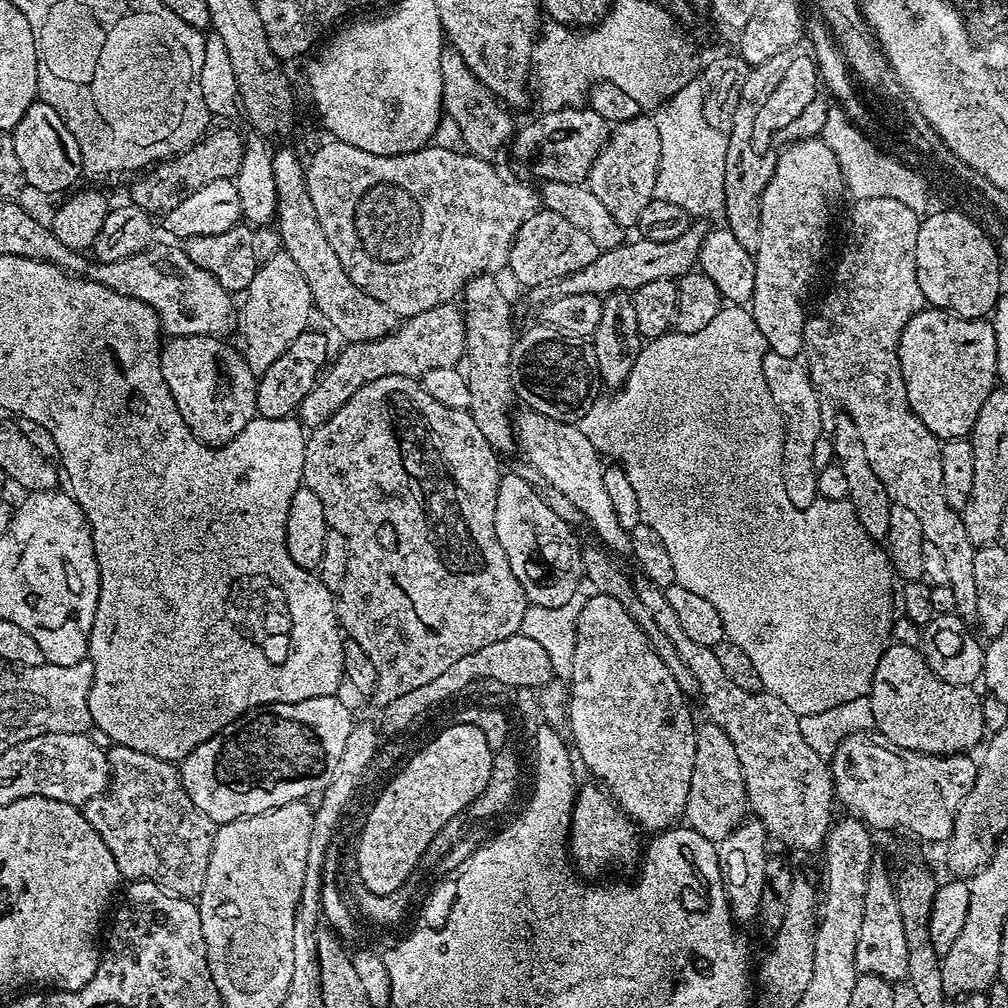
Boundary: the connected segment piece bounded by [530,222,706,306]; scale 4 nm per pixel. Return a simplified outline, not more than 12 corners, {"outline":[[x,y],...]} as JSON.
{"outline":[[706,228],[671,242],[629,239],[590,266],[531,289],[566,294],[634,293],[697,267]]}

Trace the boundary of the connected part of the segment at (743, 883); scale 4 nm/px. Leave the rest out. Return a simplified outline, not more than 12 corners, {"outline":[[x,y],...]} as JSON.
{"outline":[[745,818],[716,853],[737,925],[760,914],[770,837]]}

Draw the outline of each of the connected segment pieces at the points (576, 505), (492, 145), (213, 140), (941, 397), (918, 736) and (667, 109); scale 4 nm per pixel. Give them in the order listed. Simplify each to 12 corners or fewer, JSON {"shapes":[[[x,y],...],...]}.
{"shapes":[[[531,410],[519,447],[570,498],[609,551],[631,553],[629,529],[602,482],[606,464],[574,424]],[[445,49],[445,115],[465,149],[492,160],[513,113]],[[209,131],[141,171],[131,203],[163,218],[194,190],[233,181],[244,136]],[[926,306],[902,330],[906,398],[942,442],[998,384],[984,318]],[[892,642],[867,696],[895,748],[967,753],[985,739],[975,687]],[[703,79],[655,109],[655,199],[693,218],[724,207],[728,138]]]}

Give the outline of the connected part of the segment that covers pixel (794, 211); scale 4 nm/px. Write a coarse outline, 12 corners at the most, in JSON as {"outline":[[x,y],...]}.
{"outline":[[822,138],[779,149],[750,311],[804,350],[804,299],[846,183]]}

